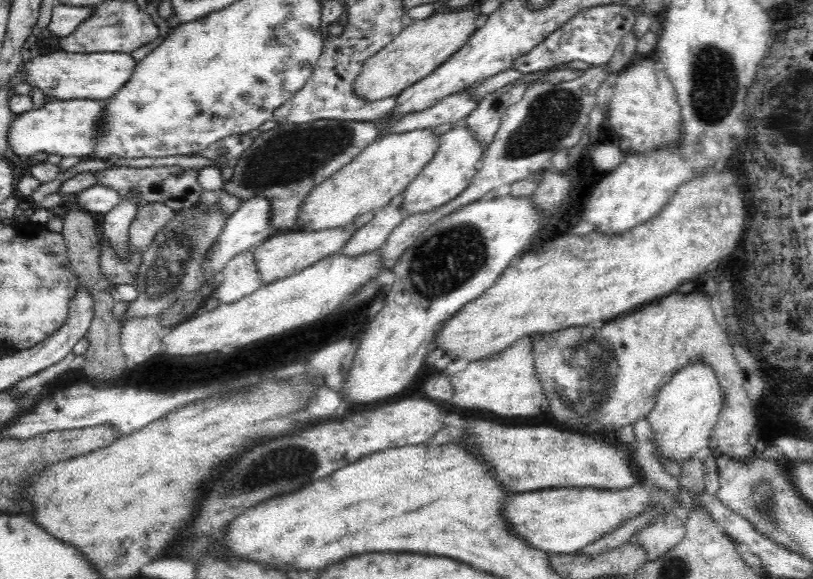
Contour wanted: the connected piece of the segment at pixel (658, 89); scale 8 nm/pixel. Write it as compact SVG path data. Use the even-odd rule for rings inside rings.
M653 57L637 59L622 69L611 82L613 94L605 107L604 118L608 118L607 127L616 132L616 139L621 140L629 152L650 152L679 141L682 126L680 108L666 73L658 68Z

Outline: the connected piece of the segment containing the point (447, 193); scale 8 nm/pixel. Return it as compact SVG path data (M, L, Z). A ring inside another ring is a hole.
M462 122L456 123L454 130L440 135L438 152L430 164L422 168L422 172L415 176L415 180L402 193L400 210L404 216L416 216L416 214L428 214L442 206L452 202L454 198L462 195L466 188L470 187L473 178L478 172L483 149L471 137Z

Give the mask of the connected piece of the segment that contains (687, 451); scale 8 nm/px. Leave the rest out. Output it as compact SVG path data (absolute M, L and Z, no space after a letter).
M699 362L681 368L672 376L670 382L662 387L656 406L646 416L650 421L652 444L655 438L655 442L662 447L663 454L679 464L692 455L700 455L708 450L708 440L716 426L722 404L724 393L712 367Z

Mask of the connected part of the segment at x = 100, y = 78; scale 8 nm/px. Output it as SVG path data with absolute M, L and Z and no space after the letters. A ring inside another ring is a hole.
M63 50L50 52L34 56L28 62L23 62L17 71L24 77L22 83L27 84L33 89L39 90L44 97L49 97L53 100L104 100L114 93L118 92L118 88L122 88L126 84L126 80L130 79L134 72L136 63L130 55L125 53L70 53Z

